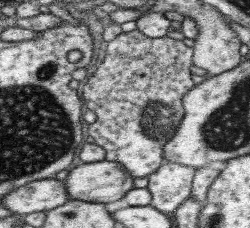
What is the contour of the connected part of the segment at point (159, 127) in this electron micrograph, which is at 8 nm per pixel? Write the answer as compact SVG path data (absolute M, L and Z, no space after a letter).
M135 29L119 34L105 51L105 58L79 91L85 106L98 117L88 132L106 150L105 160L121 164L133 179L150 176L163 164L163 146L185 115L184 95L195 87L191 73L194 47L167 35L147 37Z

